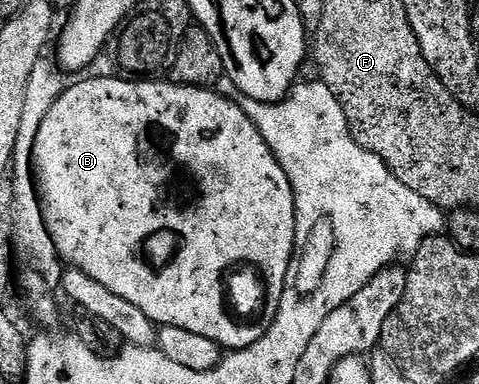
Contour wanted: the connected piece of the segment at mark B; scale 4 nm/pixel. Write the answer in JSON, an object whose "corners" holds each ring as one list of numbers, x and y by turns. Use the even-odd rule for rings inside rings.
{"corners":[[129,77,120,78,82,78,81,83,75,84,74,87,73,84,66,86,60,97,47,109,47,117,43,117,43,125,39,125,39,133,35,137,35,145,33,146,33,177,37,181,37,194,41,200,41,209,47,225,47,233,51,233,51,241,55,241,55,249,58,255,70,268,87,273,87,277,91,277,91,281,99,281,99,285,103,285,106,289,111,289,111,293,116,293,118,297,123,297,123,301,131,301,131,305,136,305,137,308,143,309,143,313,147,313,147,317,154,325,187,329,190,333,199,333,199,337,207,337,211,341,218,343,223,349,244,349,249,347,256,339,265,334,265,330,270,325,271,317,276,315,277,306,281,304,281,297,284,295,287,286,291,260,294,258,295,213,293,212,293,190,291,189,291,183,287,181,287,173,283,173,283,169,279,165,277,158,271,153,267,141,263,141,259,129,255,129,251,117,247,117,247,113,243,113,243,109,239,109,239,105,235,105,230,99,224,99,217,94,216,90,209,87,183,87,179,83,168,81,153,83,157,81,134,81],[160,231,162,257,169,259,177,251,177,260,174,263,161,263,157,267,157,262,160,261,161,255,157,252,156,245,149,238,152,235,159,234]]}

